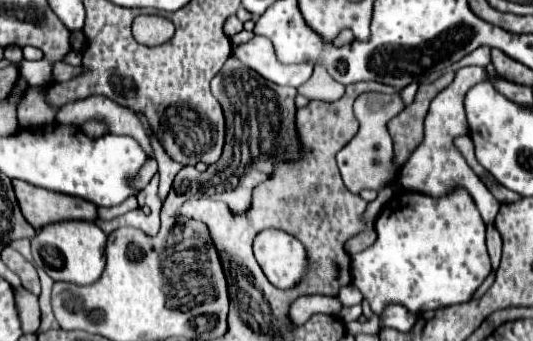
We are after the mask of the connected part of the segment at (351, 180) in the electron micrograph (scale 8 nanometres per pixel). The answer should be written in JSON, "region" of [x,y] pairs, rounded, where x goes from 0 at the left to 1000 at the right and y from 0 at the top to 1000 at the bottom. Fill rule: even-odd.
{"region":[[[679,276],[679,340],[672,393],[630,452],[630,475],[645,540],[660,563],[679,551],[713,551],[735,528],[735,405],[728,393],[728,358],[758,317],[750,276]]]}

